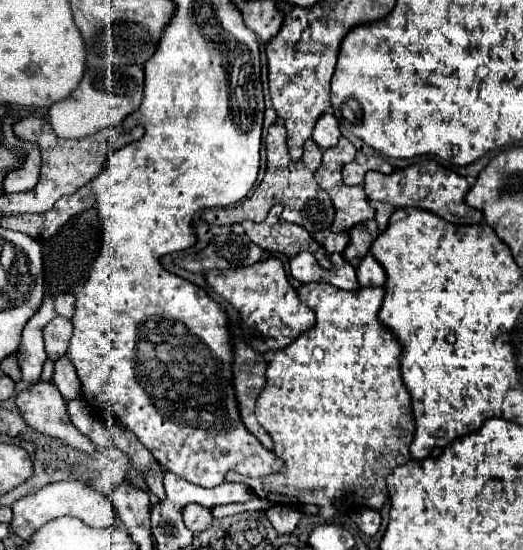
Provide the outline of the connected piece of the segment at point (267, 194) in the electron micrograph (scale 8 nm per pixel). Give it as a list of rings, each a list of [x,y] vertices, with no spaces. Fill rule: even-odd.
[[[275,122],[275,124],[269,126],[265,144],[267,144],[267,170],[265,170],[265,178],[261,180],[261,184],[255,188],[255,192],[249,198],[241,200],[235,206],[225,208],[225,210],[217,210],[213,214],[215,224],[235,224],[235,222],[243,222],[243,220],[261,222],[269,214],[271,206],[283,204],[283,220],[299,224],[305,230],[309,230],[311,234],[329,228],[331,222],[333,222],[335,210],[333,210],[329,194],[319,188],[319,184],[315,182],[315,176],[313,176],[315,170],[319,168],[319,162],[321,162],[321,148],[309,138],[305,142],[303,158],[299,162],[293,162],[289,158],[289,152],[287,152],[285,134],[281,134],[281,122]]]

